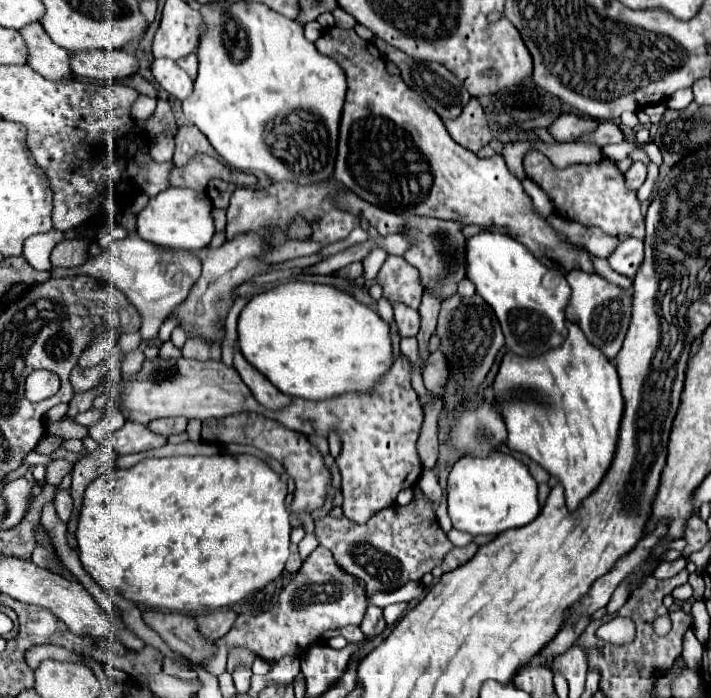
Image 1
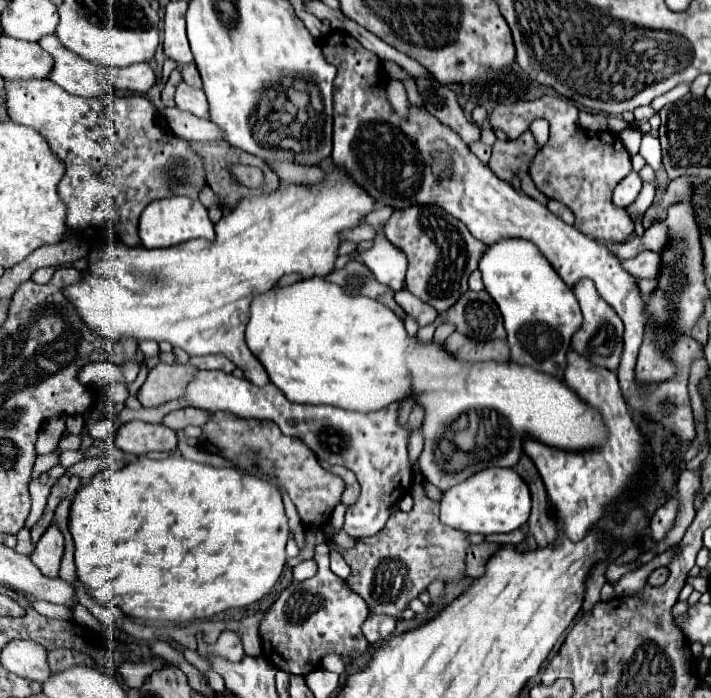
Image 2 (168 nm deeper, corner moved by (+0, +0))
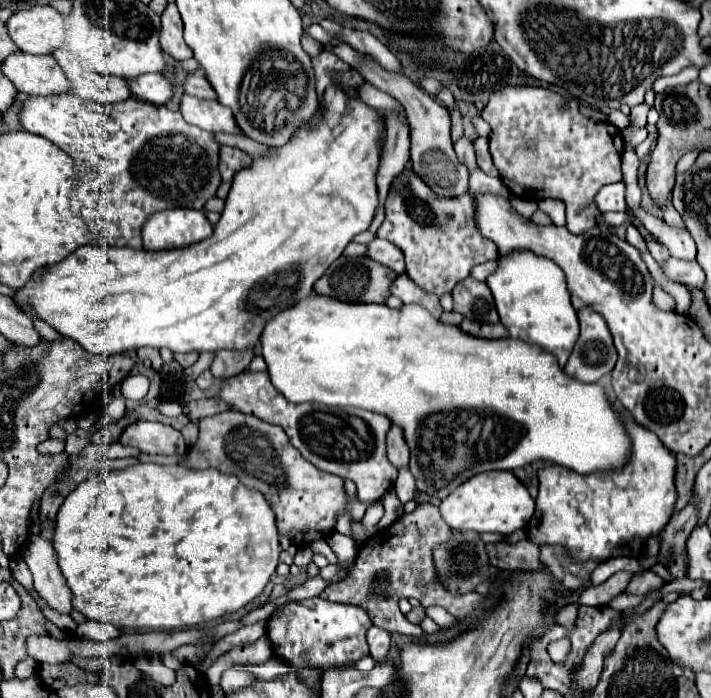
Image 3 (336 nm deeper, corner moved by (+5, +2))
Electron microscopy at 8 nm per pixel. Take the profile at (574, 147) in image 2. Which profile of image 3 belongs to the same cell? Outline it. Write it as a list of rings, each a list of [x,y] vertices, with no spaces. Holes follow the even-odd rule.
[[[528,85],[498,89],[498,93],[490,95],[490,101],[482,109],[480,117],[492,127],[492,133],[488,137],[490,155],[494,159],[496,169],[500,171],[500,179],[514,195],[530,201],[548,197],[564,201],[570,233],[578,235],[596,227],[596,217],[600,215],[600,211],[594,205],[594,195],[600,187],[622,179],[620,161],[624,151],[624,139],[618,127],[614,127],[612,123],[598,123],[584,117],[578,111],[576,99],[572,97],[566,97],[554,89]]]

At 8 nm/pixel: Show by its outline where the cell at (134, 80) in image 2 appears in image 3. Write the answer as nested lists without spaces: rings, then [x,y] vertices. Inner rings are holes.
[[[146,73],[142,77],[130,79],[128,83],[130,83],[130,89],[134,91],[134,95],[148,103],[164,105],[174,97],[174,89],[172,89],[170,81],[160,73]]]

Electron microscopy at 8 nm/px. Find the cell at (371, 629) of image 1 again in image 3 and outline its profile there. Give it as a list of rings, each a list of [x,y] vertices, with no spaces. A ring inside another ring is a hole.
[[[370,627],[366,637],[368,637],[368,645],[370,645],[370,655],[374,657],[374,661],[382,661],[390,649],[390,633],[386,633],[384,629],[378,629],[378,627]]]

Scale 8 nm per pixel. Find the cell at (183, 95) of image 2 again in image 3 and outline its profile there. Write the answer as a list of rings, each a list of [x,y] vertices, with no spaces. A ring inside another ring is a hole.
[[[184,95],[180,111],[190,125],[196,125],[204,131],[242,135],[242,129],[238,129],[238,123],[234,121],[234,113],[230,113],[230,109],[218,101],[204,101]]]

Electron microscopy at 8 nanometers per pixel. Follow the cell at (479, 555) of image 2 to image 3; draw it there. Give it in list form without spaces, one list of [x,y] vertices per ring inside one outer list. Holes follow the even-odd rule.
[[[528,539],[518,543],[490,543],[486,545],[490,563],[504,571],[538,571],[540,563],[540,547]]]

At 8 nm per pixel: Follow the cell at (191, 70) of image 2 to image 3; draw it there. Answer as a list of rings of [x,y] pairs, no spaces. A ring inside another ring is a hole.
[[[200,69],[188,75],[188,79],[184,83],[184,89],[186,89],[188,95],[194,95],[198,99],[216,99],[216,93],[214,93],[212,85],[206,81],[206,75]]]

